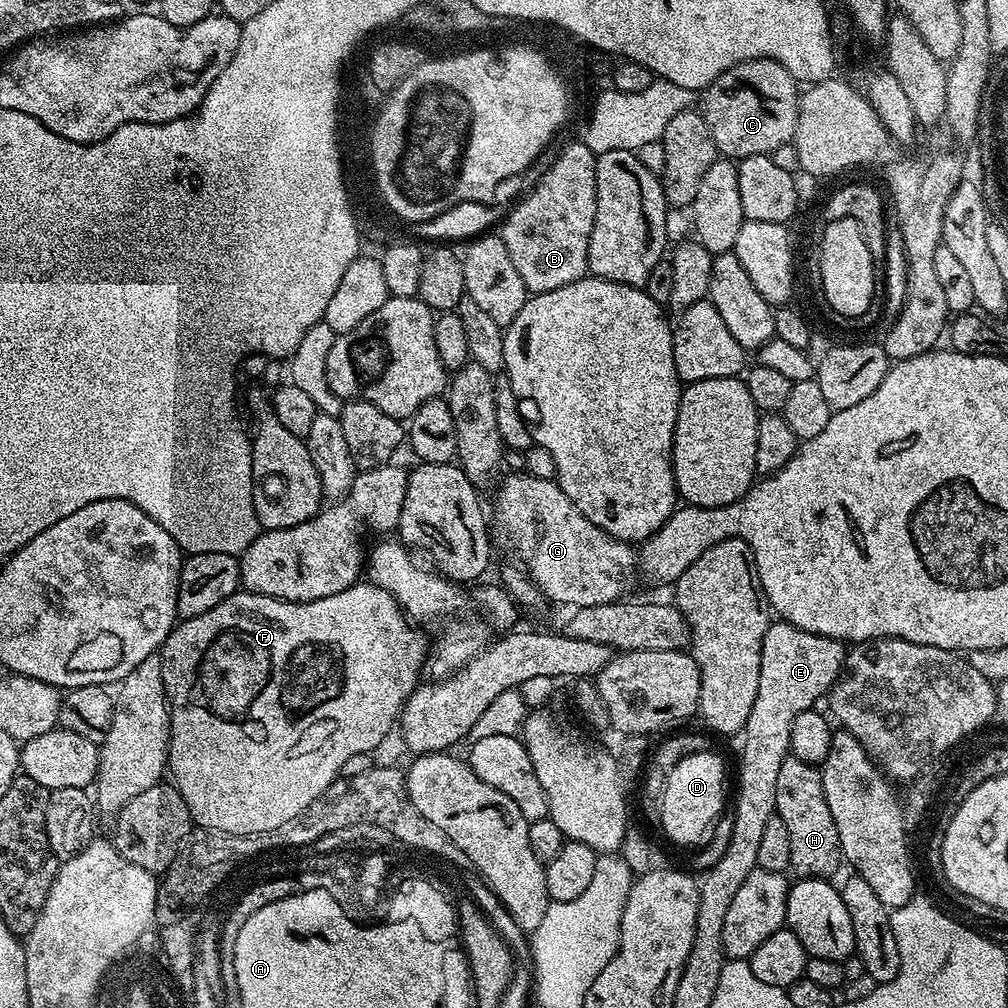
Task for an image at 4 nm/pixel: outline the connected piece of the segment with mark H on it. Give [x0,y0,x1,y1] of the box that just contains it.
[776,754,842,878]

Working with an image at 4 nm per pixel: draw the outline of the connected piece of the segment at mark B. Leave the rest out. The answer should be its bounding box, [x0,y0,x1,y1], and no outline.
[498,142,597,293]

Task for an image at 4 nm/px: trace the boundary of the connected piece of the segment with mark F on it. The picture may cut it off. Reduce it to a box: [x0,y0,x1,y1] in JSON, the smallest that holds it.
[158,582,430,836]

